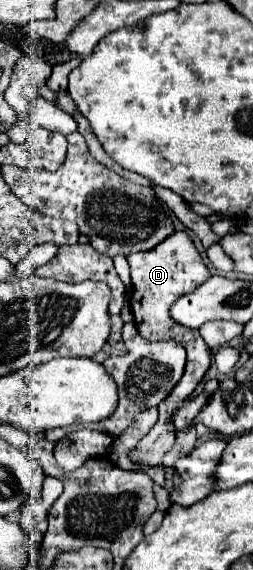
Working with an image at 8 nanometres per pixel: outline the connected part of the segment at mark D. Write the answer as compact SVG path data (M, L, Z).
M185 230L175 232L173 236L169 236L169 240L163 240L161 244L157 244L157 248L151 248L149 252L135 252L133 256L127 258L127 262L131 266L131 282L133 282L133 290L131 290L131 296L129 296L129 308L131 308L133 320L137 324L137 330L141 332L141 336L145 340L151 340L151 342L171 338L171 340L181 342L187 350L185 376L173 388L171 396L159 406L159 422L153 426L153 430L147 434L147 438L143 438L141 444L137 446L139 450L143 450L141 464L157 466L157 464L163 462L163 454L175 446L177 430L175 430L173 422L169 422L169 420L173 420L175 410L183 402L189 400L189 396L193 394L193 390L197 388L197 384L203 380L203 376L207 374L207 370L211 366L211 348L203 342L203 338L197 330L191 330L191 328L185 328L185 326L177 324L169 316L169 306L173 306L177 298L193 292L205 280L209 280L211 272L205 266L201 254L197 252L193 240L189 238L189 234Z

